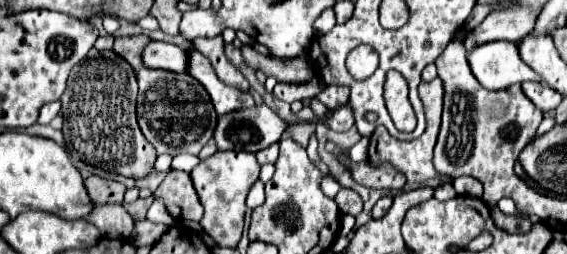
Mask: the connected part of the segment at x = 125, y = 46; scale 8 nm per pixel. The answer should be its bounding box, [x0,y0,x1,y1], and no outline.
[113,36,149,70]

